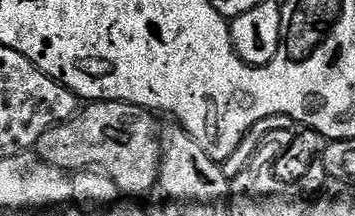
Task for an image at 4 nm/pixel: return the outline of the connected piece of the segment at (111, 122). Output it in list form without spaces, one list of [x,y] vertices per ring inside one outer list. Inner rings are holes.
[[[92,102],[84,105],[72,118],[59,122],[37,140],[34,153],[42,162],[68,172],[98,168],[117,184],[120,195],[147,194],[156,189],[161,161],[161,130],[155,127],[150,113],[124,102]]]

